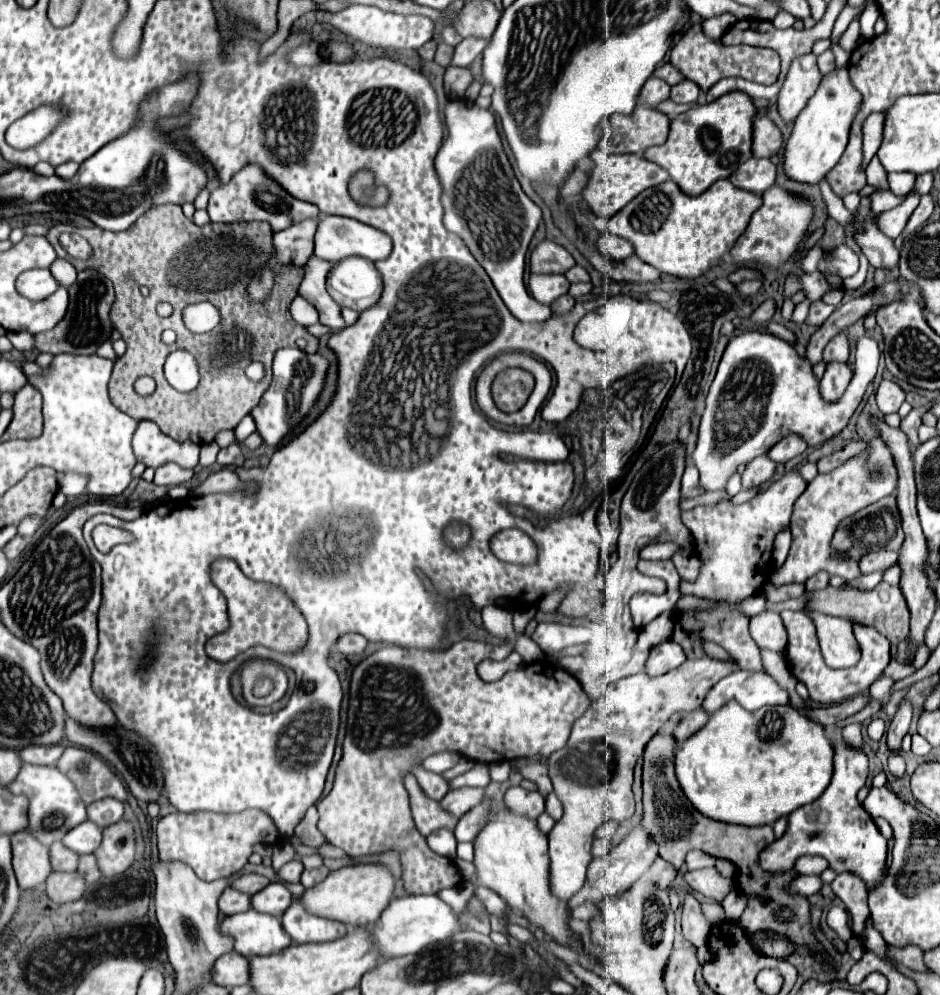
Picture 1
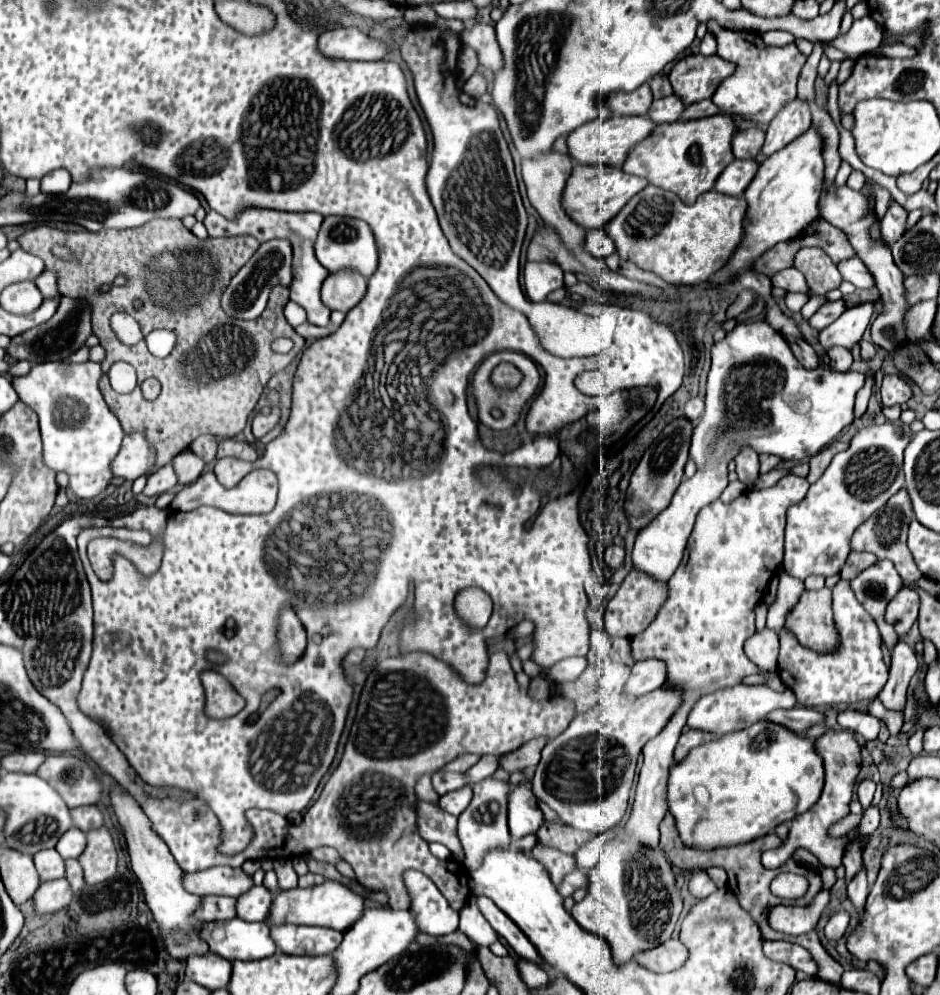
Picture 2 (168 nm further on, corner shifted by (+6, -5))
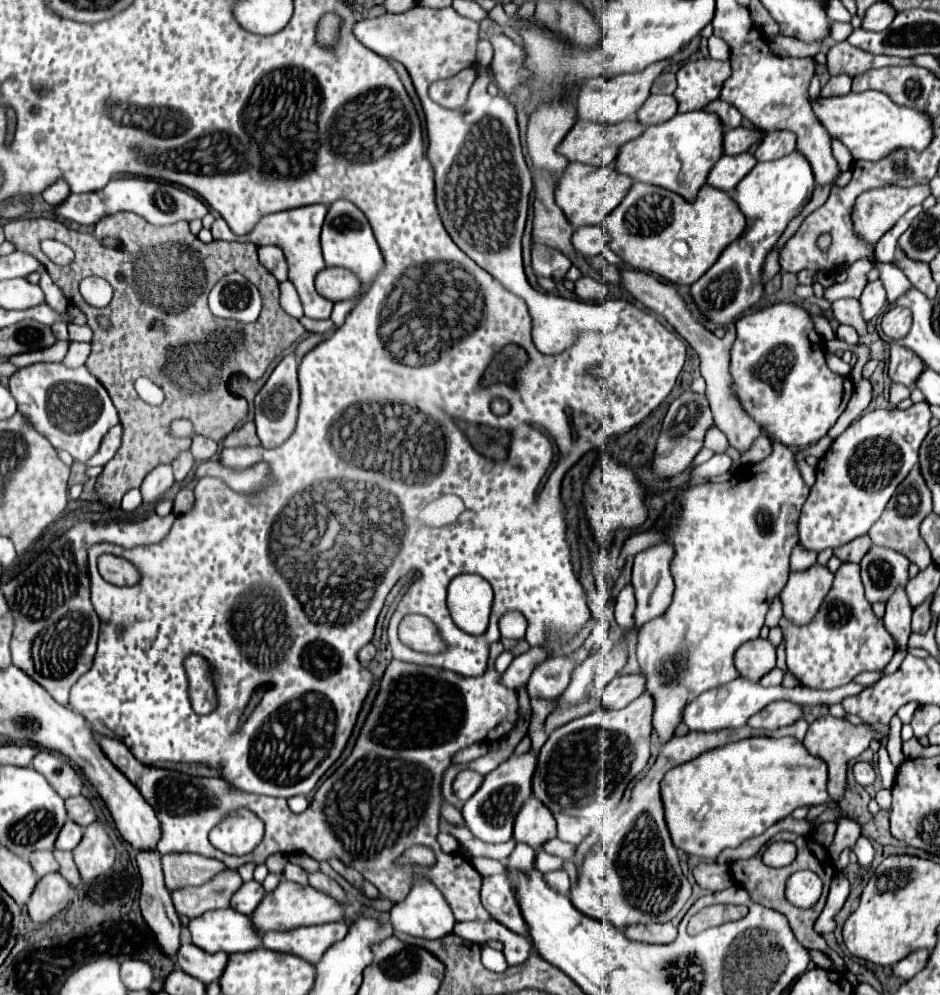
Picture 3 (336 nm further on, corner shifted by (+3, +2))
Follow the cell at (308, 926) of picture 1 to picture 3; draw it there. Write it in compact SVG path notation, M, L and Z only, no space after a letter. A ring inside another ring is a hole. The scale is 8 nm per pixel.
M333 922L321 926L301 926L297 930L287 932L265 932L263 946L275 952L289 952L305 958L313 964L321 960L325 950L333 944L343 940L347 934L347 922Z

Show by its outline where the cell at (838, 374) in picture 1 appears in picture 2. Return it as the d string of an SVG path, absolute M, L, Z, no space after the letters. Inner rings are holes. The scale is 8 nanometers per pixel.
M830 347L828 349L828 357L830 357L830 367L834 371L848 371L852 365L852 353L848 349L840 349L840 347Z

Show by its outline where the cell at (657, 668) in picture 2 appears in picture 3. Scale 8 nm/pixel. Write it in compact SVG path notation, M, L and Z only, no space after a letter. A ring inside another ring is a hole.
M643 672L613 678L603 692L603 698L601 698L603 706L605 708L625 708L631 700L635 700L637 696L643 694L645 682L647 680L645 680Z

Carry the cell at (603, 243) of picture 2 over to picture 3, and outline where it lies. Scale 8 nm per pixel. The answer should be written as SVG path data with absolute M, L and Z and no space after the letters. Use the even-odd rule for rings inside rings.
M581 226L575 230L571 242L575 250L585 256L599 256L609 244L609 234L607 230L603 230L603 226Z

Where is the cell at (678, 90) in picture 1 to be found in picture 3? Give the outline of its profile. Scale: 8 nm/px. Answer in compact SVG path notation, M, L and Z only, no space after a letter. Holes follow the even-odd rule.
M653 94L641 106L641 110L637 112L637 117L635 114L633 118L639 120L641 124L645 124L645 126L653 126L653 124L667 122L675 114L677 114L677 100L675 100L675 96L669 96L669 94Z

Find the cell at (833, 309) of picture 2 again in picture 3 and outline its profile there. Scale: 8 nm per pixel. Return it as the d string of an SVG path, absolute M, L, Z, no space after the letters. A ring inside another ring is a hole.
M853 298L837 300L837 302L831 304L831 310L833 310L833 316L835 316L835 320L839 324L849 324L859 334L865 334L867 332L867 324L861 318L861 310L859 310L859 302L857 300L853 300Z

